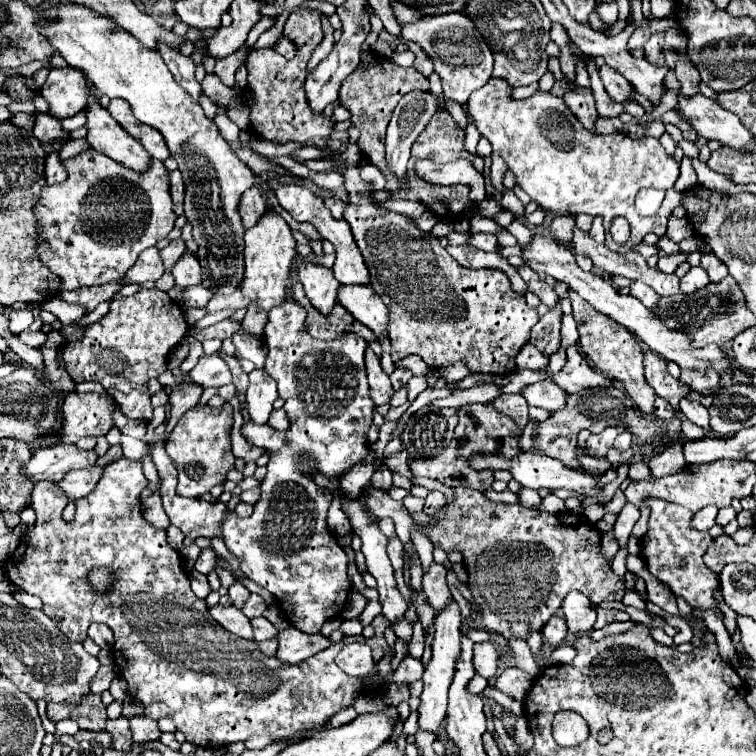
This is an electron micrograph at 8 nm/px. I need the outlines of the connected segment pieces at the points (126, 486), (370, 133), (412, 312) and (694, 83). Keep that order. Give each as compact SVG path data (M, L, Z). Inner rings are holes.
M119 458L119 460L113 460L105 466L105 472L97 484L97 488L91 492L89 498L85 500L79 500L75 502L77 506L77 512L75 512L75 520L73 522L65 522L63 520L63 508L67 506L67 496L57 488L55 482L37 482L35 488L33 488L33 510L37 514L37 522L35 522L35 528L31 532L25 534L25 538L21 540L21 544L17 546L17 552L5 562L5 568L7 568L7 578L19 588L19 590L25 590L33 596L39 596L43 600L43 612L57 624L57 628L69 636L69 640L77 640L77 642L83 642L87 638L87 628L93 624L93 622L101 622L101 624L107 624L113 634L115 634L115 646L117 651L113 649L112 654L116 666L119 669L119 674L127 680L129 684L129 694L133 698L137 698L143 708L145 708L145 716L147 718L153 718L153 720L159 720L159 718L171 718L175 720L177 724L177 730L185 734L185 738L195 744L195 746L201 746L201 748L217 748L217 746L227 746L231 742L245 742L251 734L271 734L275 736L275 740L287 740L287 736L295 736L295 734L305 734L313 728L321 728L325 724L325 720L329 720L333 714L337 714L339 710L345 710L347 706L353 704L353 700L359 696L359 694L365 694L367 692L367 686L365 682L353 678L353 676L347 676L337 664L335 664L335 657L339 651L349 643L359 642L365 643L365 638L360 636L346 636L342 640L333 643L329 650L325 652L319 652L317 656L311 656L309 660L305 662L299 662L299 664L283 664L279 662L277 658L273 656L265 656L261 654L259 650L259 644L255 640L243 640L239 636L233 636L229 634L227 630L223 630L211 616L209 616L209 608L205 604L205 600L197 598L189 586L189 578L183 570L183 564L181 564L181 558L179 558L179 552L173 550L165 538L165 532L163 530L157 530L153 528L141 514L141 506L139 506L139 494L141 490L147 486L147 478L143 476L143 470L141 470L141 462L135 462L135 460L127 460L127 458ZM93 566L109 566L117 572L117 576L121 576L121 580L117 580L117 588L115 592L109 592L109 596L93 596L93 592L89 592L89 584L85 582L85 576L89 572L89 568Z
M363 60L361 68L357 68L357 72L353 72L353 76L349 76L349 80L345 80L345 84L341 86L339 92L339 100L345 108L351 110L351 120L353 126L361 130L361 138L359 138L359 148L363 152L363 156L367 156L367 160L371 164L375 164L379 170L387 170L387 162L385 162L385 128L389 124L389 118L397 106L397 102L401 100L401 96L413 92L413 90L425 90L429 88L429 80L417 72L413 66L411 68L401 68L391 60Z
M347 166L341 170L341 174L345 178L345 188L349 194L343 218L349 222L355 242L365 258L373 290L389 308L393 362L417 354L429 368L445 368L453 362L463 360L471 368L471 372L493 372L503 376L511 374L515 370L515 356L529 342L529 332L539 322L537 310L527 306L525 298L517 296L511 290L511 284L509 280L505 280L503 272L493 272L487 268L461 268L433 234L425 234L417 228L415 220L405 214L391 212L379 206L377 200L367 198L375 190L371 184L361 180L359 166Z
M679 56L677 66L675 66L675 74L681 82L681 94L685 96L695 96L699 92L699 70L693 66L693 62L685 56Z

